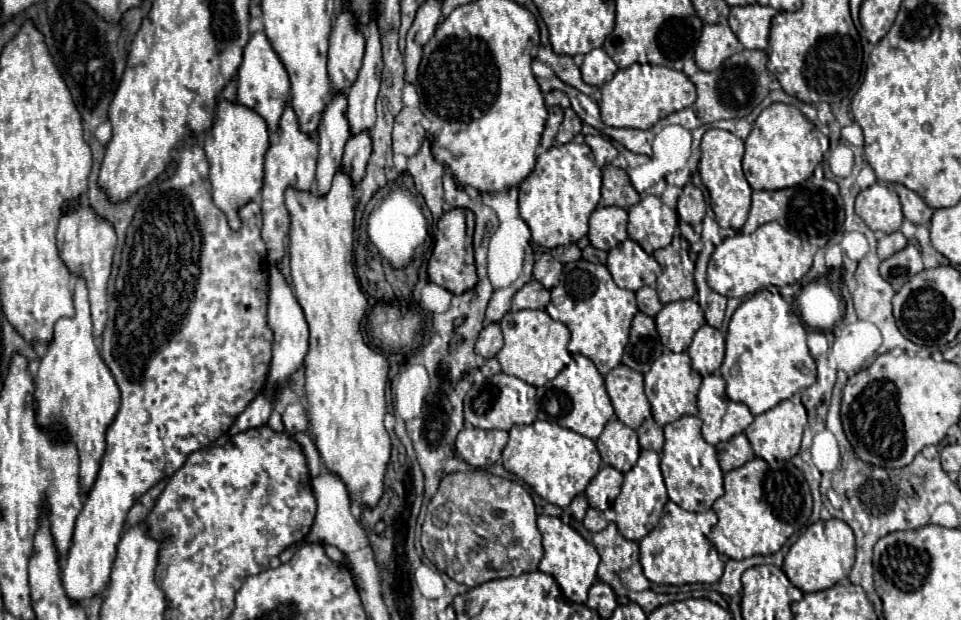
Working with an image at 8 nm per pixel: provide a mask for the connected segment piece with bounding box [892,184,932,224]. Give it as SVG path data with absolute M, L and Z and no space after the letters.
M892 184L892 188L896 188L900 196L900 204L906 220L910 220L912 224L928 224L932 220L932 208L916 192L908 190L902 184Z

